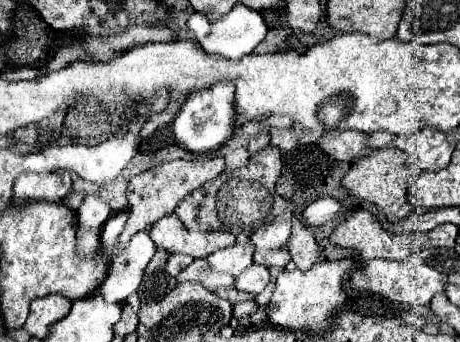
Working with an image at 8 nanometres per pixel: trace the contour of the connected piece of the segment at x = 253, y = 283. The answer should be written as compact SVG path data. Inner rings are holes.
M252 264L240 276L234 278L234 288L242 292L250 292L250 294L260 294L268 282L270 282L268 268Z

